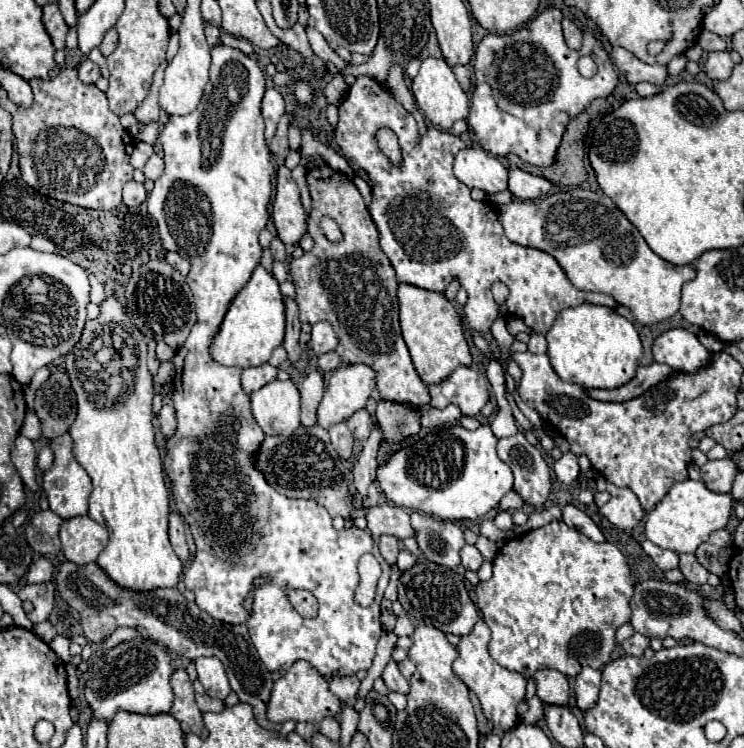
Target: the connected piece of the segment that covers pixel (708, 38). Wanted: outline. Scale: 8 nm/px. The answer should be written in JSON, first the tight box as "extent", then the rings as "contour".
{"extent":[697,31,727,53],"contour":[[[701,31],[697,45],[701,45],[703,51],[707,51],[707,53],[711,53],[711,51],[725,51],[727,49],[727,43],[719,35],[713,35],[709,31]]]}

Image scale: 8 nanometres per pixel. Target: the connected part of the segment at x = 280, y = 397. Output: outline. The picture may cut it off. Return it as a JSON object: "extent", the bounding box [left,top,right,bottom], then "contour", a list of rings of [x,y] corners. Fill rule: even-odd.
{"extent":[251,381,299,435],"contour":[[[271,381],[251,393],[255,421],[265,435],[293,435],[299,421],[299,389],[293,381]]]}

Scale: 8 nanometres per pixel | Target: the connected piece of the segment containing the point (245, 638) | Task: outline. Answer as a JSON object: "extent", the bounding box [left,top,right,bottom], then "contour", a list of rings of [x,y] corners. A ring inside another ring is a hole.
{"extent":[55,561,279,731],"contour":[[[61,561],[55,573],[55,589],[59,597],[77,611],[85,637],[93,643],[107,639],[117,627],[133,627],[143,637],[167,645],[171,653],[183,655],[187,659],[215,655],[223,661],[231,689],[239,695],[239,701],[249,703],[255,711],[255,719],[263,729],[275,731],[279,725],[273,725],[267,717],[267,699],[271,693],[271,673],[261,663],[257,649],[253,647],[247,627],[225,625],[203,613],[195,603],[189,603],[177,589],[155,589],[149,593],[135,593],[113,583],[97,563],[75,565],[71,561]]]}

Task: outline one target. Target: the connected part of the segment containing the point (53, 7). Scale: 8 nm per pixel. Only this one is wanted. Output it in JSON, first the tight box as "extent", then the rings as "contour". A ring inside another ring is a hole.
{"extent":[43,3,69,49],"contour":[[[49,3],[43,7],[43,25],[45,25],[45,31],[49,33],[49,37],[53,41],[53,47],[65,49],[65,33],[69,27],[65,25],[57,3]]]}

